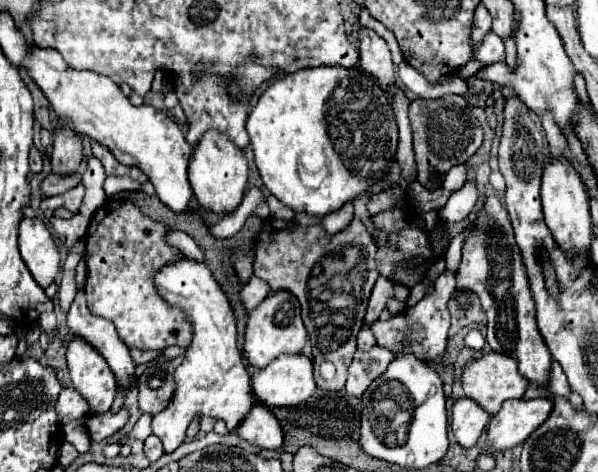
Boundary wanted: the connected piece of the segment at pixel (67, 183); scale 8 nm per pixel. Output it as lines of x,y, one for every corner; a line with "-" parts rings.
51,173
51,175
43,181
41,189
43,189
43,195
53,197
53,195
65,193
67,189
73,189
73,187
79,185
79,183
81,183
81,173
73,173
73,177
57,177
57,173

